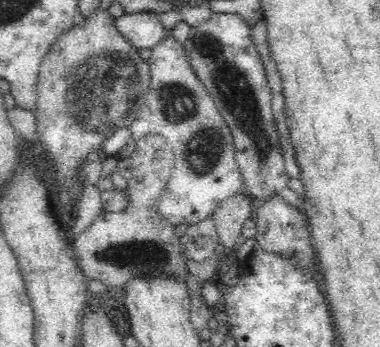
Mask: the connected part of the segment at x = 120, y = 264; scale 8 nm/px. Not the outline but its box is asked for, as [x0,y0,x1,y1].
[72,134,189,289]

